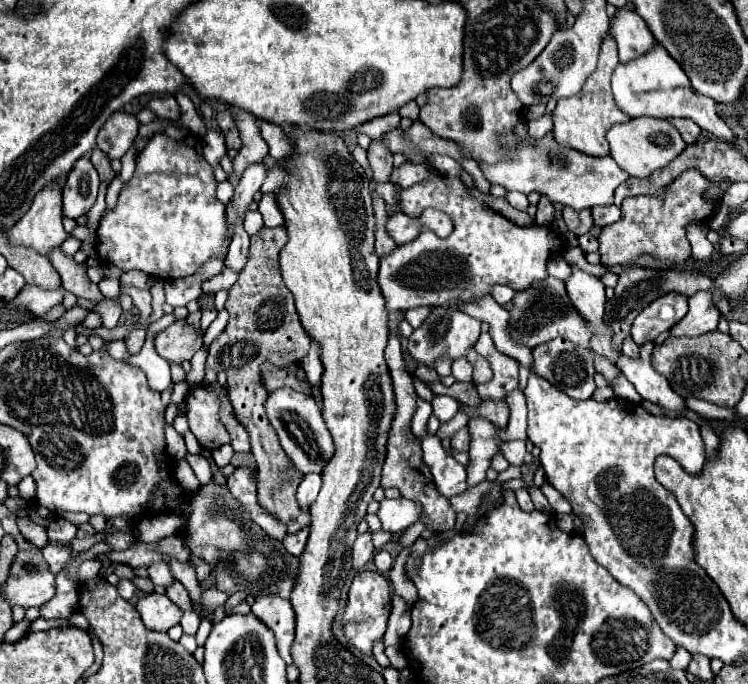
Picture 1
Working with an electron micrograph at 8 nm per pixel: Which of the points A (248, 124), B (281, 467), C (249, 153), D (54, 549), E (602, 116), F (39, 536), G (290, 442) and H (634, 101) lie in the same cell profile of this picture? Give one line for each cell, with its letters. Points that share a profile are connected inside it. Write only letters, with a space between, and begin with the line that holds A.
A C
B
D
E
F
G
H

